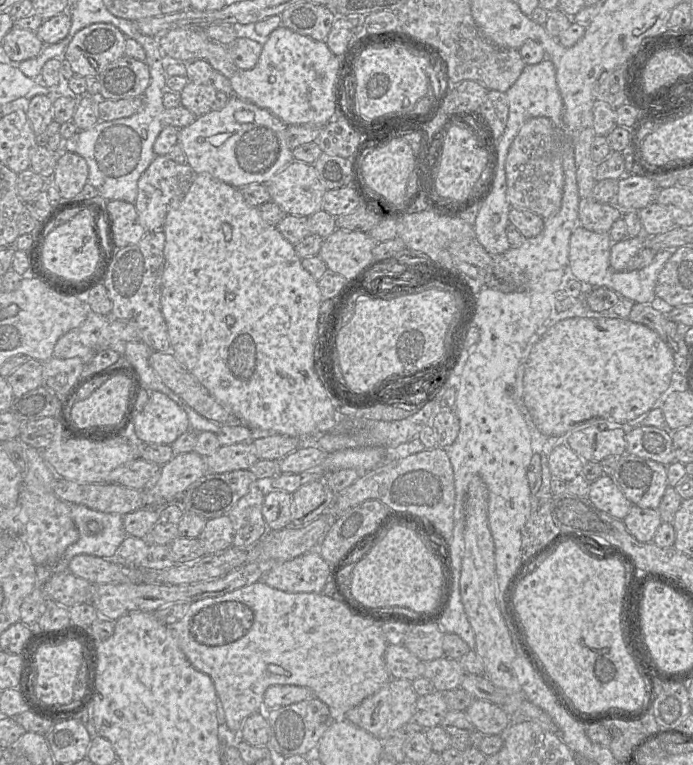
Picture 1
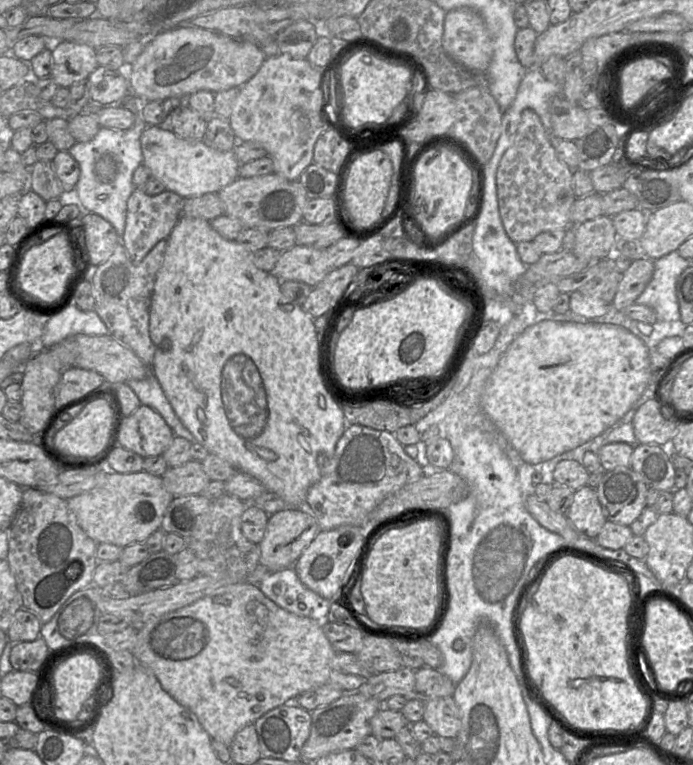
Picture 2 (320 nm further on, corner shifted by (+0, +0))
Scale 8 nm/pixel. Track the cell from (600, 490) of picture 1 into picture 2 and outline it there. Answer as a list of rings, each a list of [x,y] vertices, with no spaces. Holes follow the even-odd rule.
[[[588,485],[574,492],[573,502],[566,516],[579,532],[593,539],[598,536],[607,521],[596,488]]]

